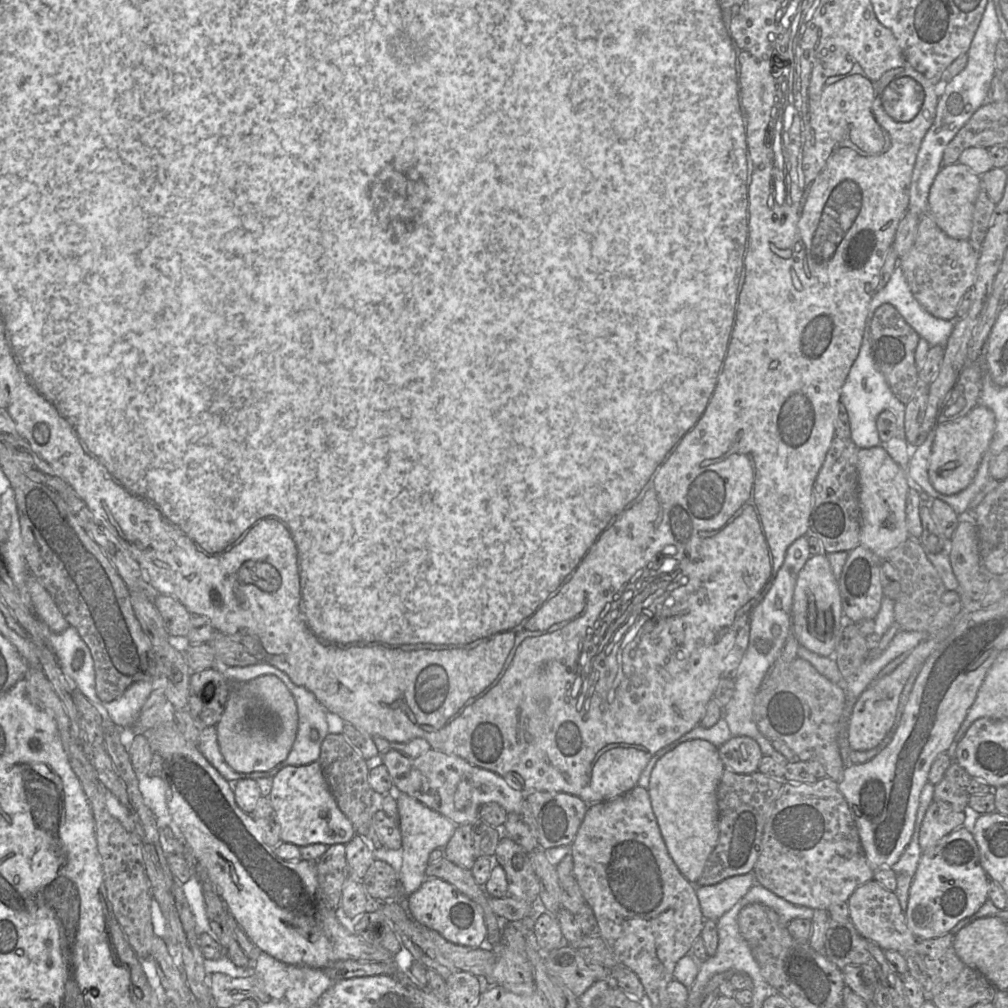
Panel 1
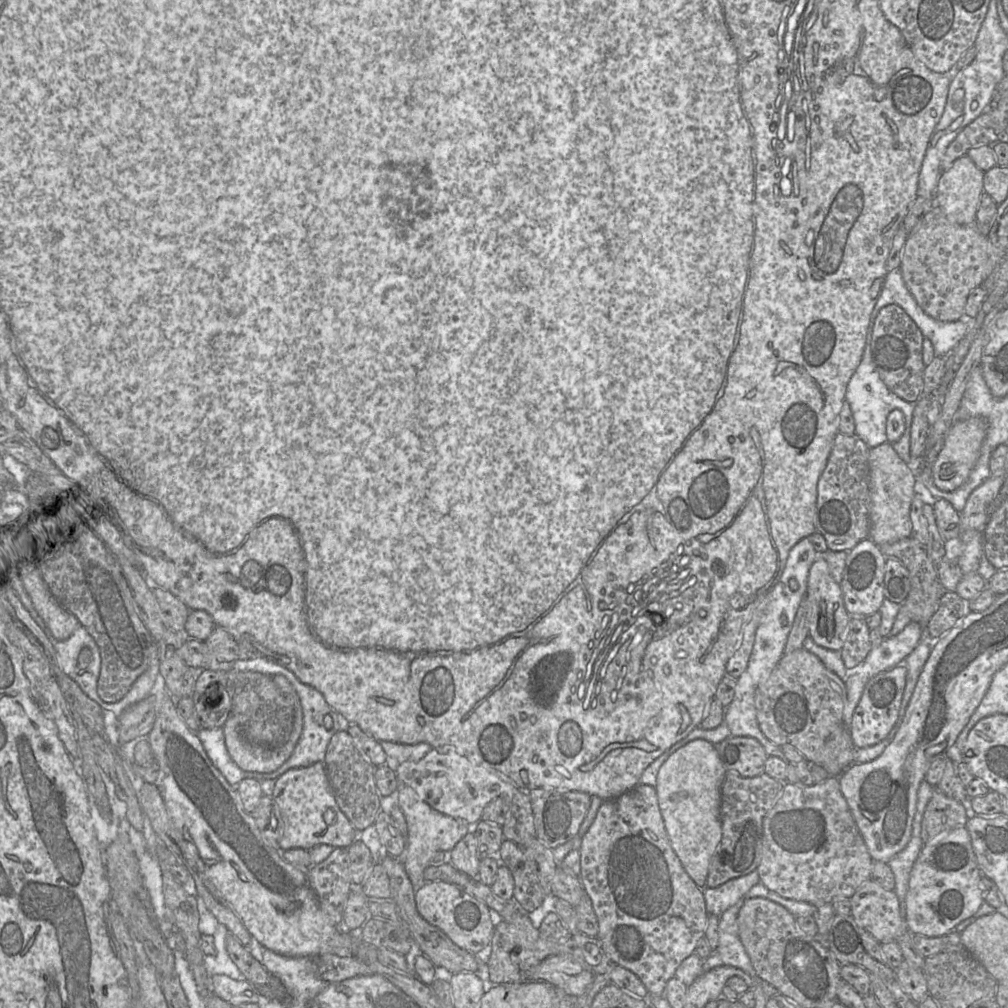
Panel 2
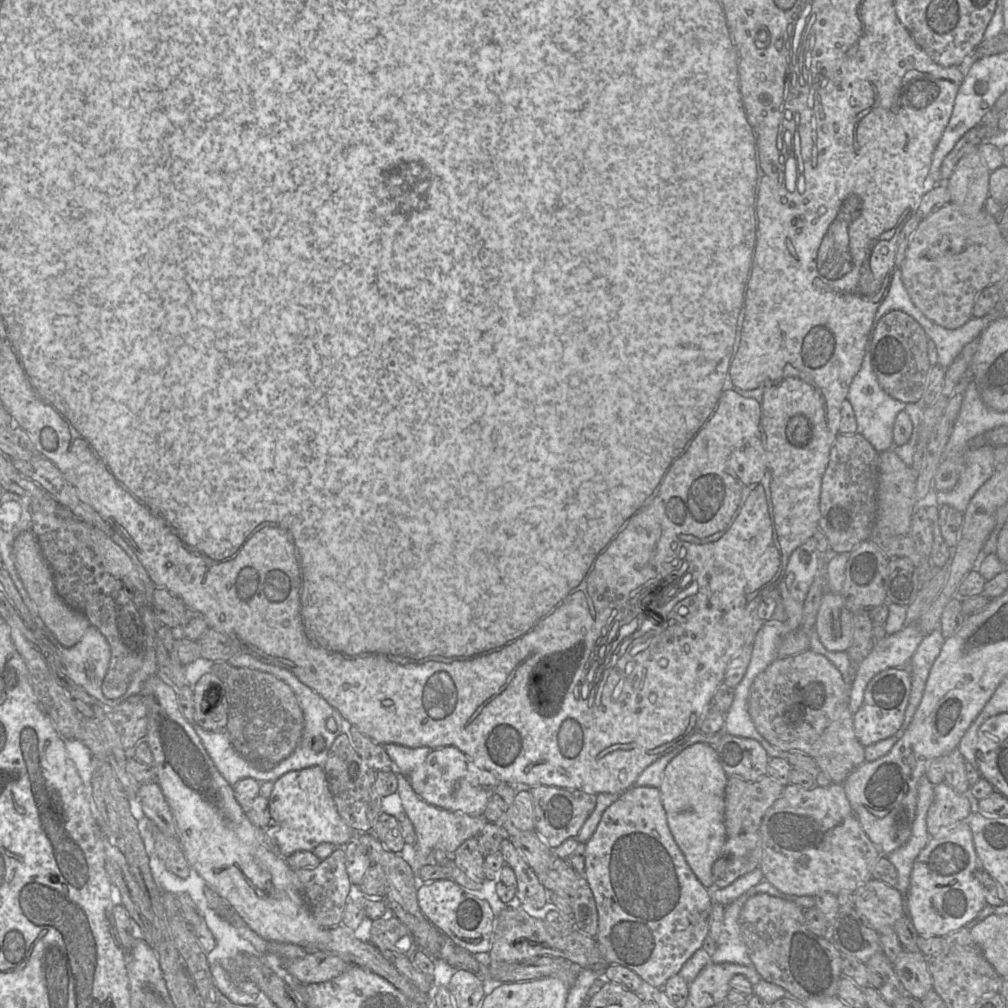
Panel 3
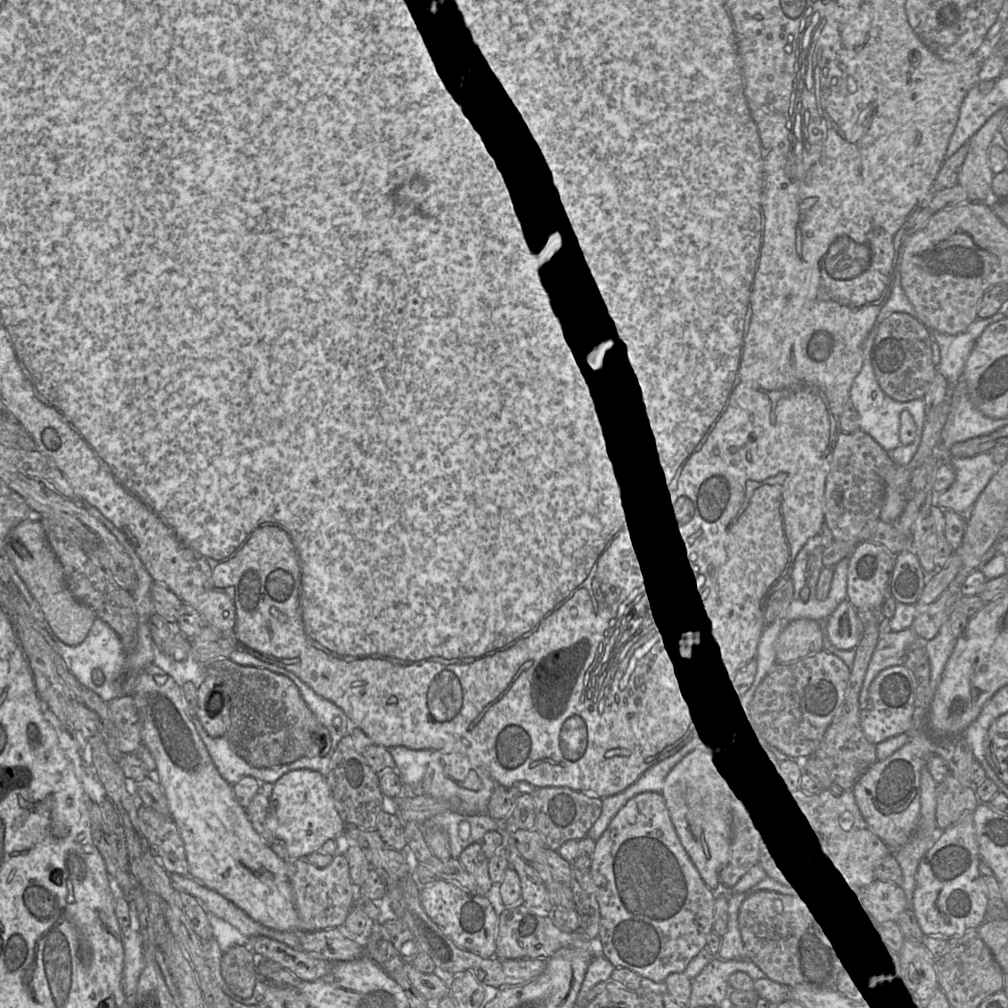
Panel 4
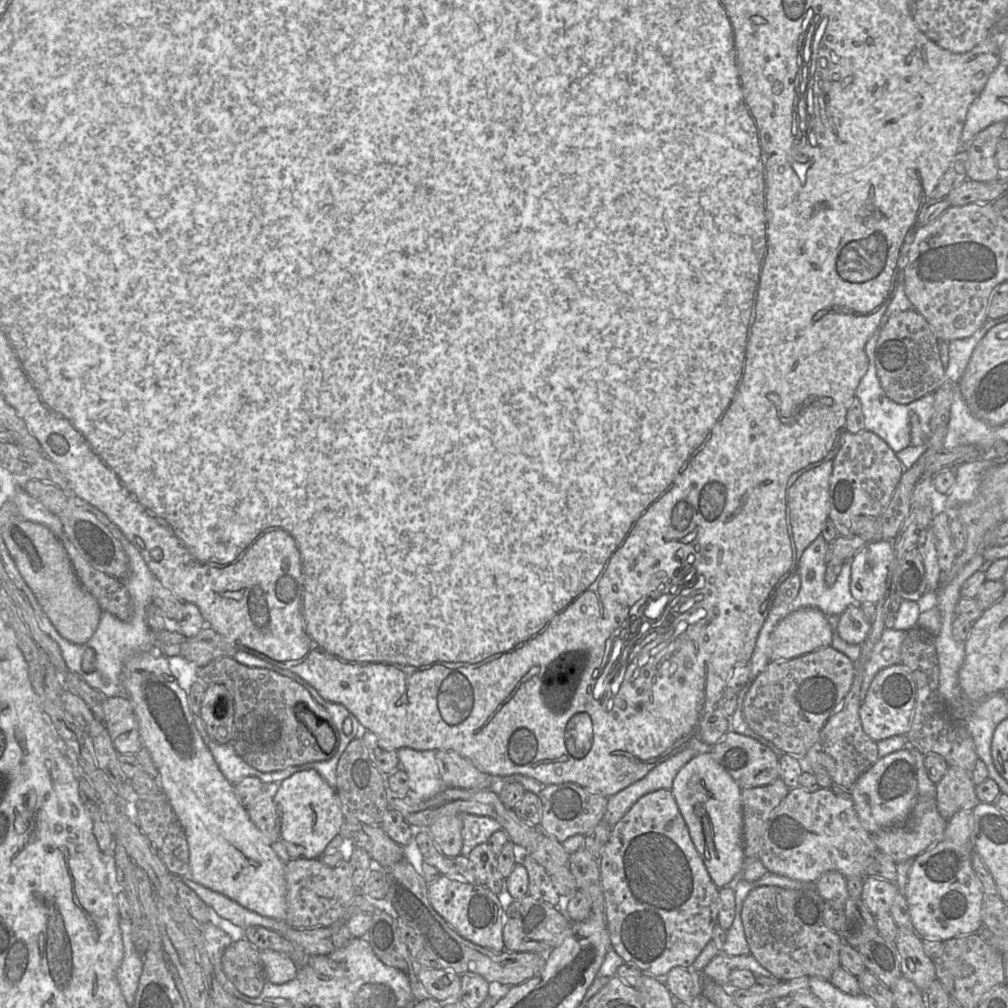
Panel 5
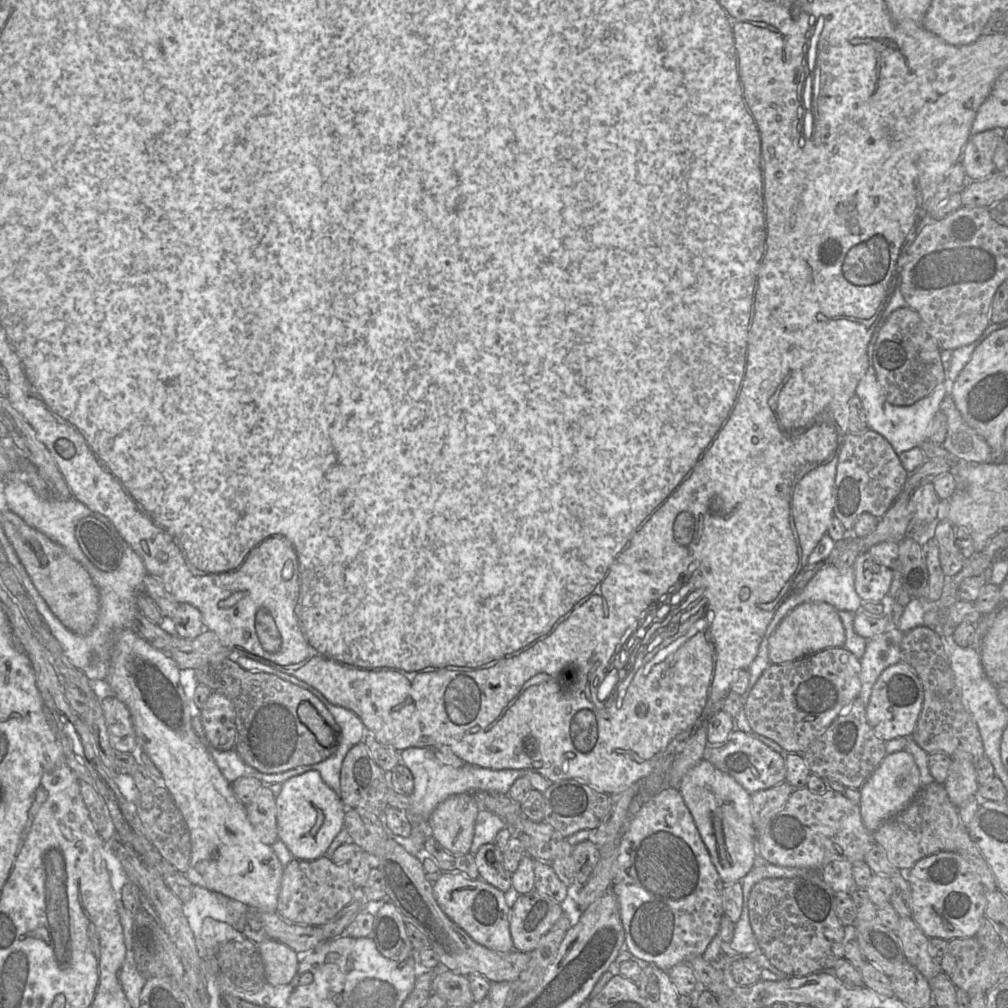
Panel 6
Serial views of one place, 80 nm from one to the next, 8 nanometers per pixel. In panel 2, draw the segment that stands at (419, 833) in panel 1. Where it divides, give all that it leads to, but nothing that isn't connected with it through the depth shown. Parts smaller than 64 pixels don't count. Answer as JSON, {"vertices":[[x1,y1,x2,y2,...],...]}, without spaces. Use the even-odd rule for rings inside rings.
{"vertices":[[399,783,398,806,402,810,406,823,406,845,403,853,394,858,400,858,405,871,413,885,418,890,424,884,423,872,436,851,451,851,454,846,470,831,473,825,465,820,442,814,425,803,408,785]]}

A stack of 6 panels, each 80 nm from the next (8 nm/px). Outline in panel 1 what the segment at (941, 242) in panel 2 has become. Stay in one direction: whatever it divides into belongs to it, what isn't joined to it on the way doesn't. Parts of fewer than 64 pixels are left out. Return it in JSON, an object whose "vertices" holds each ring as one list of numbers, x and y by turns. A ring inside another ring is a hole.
{"vertices":[[929,214,922,215,911,249,899,259,905,278,914,297,930,314,937,318,952,320,963,295,975,281,979,254,968,239,948,236]]}

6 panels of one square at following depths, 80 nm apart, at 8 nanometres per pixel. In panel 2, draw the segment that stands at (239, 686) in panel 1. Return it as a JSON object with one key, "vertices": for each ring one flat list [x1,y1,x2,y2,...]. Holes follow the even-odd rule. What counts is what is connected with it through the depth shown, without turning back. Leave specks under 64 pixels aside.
{"vertices":[[269,675,278,688,290,699,294,706,293,728,287,742,277,748,269,748,247,741,241,733,237,720,231,715,222,727,225,746,232,760,244,771,257,773,271,773,277,770,292,754,303,728,303,715,299,698,288,680,282,675]]}

